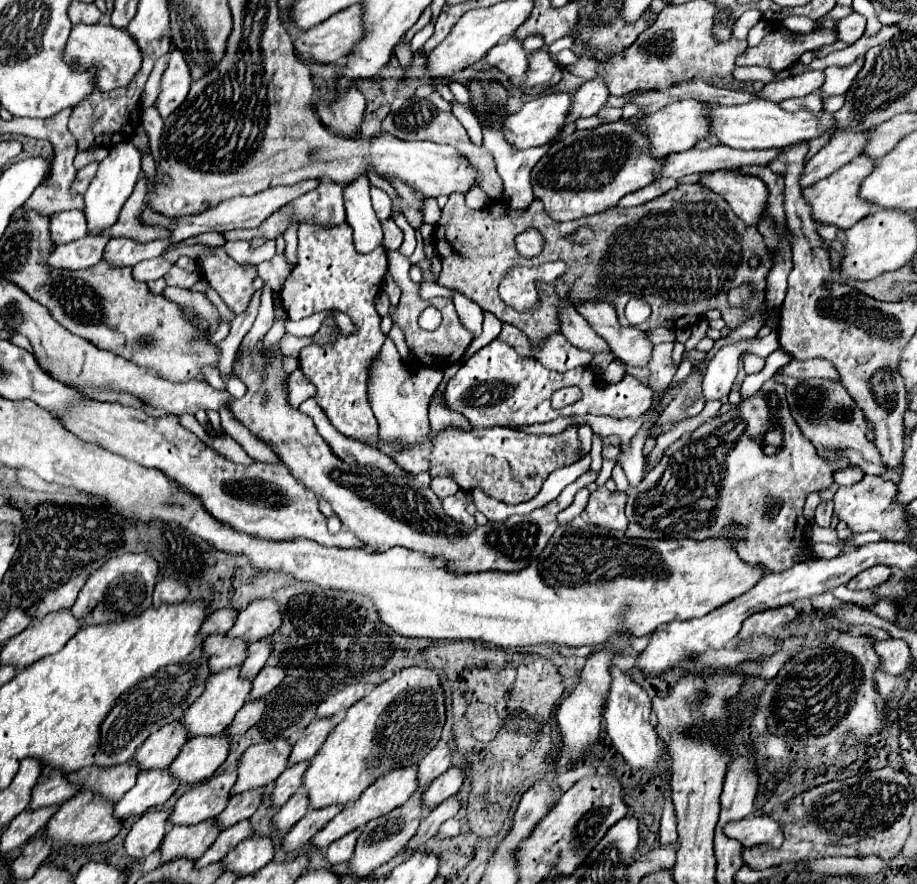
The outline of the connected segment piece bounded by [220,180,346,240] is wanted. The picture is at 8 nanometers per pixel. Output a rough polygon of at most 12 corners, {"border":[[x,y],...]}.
{"border":[[332,180],[292,200],[258,228],[226,240],[276,240],[292,224],[346,224],[344,186]]}

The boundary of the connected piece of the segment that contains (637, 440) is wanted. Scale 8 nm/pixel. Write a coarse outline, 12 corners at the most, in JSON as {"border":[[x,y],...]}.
{"border":[[642,426],[632,438],[630,450],[622,452],[622,464],[630,488],[638,486],[644,478],[644,454],[648,428]]}

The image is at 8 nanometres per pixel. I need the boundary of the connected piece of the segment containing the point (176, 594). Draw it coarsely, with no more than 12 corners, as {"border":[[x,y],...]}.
{"border":[[164,578],[154,588],[154,608],[180,604],[188,596],[184,582]]}

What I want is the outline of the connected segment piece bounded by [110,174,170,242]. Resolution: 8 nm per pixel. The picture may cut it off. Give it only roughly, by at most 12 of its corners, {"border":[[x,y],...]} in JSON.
{"border":[[140,174],[110,236],[138,242],[170,236],[166,228],[144,226],[140,212],[148,192]]}

